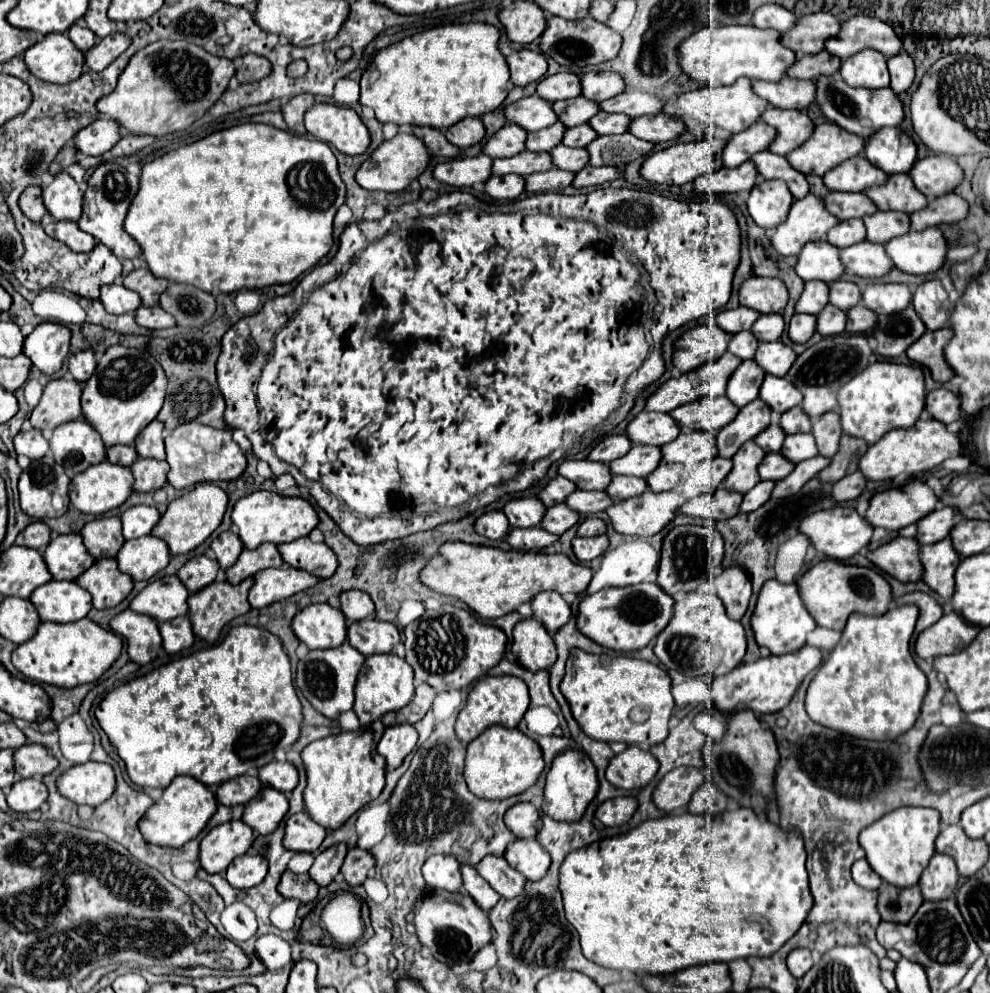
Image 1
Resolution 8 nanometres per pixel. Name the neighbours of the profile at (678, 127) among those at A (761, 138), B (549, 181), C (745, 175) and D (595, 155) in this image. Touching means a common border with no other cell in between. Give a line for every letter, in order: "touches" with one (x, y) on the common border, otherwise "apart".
A: apart
B: apart
C: apart
D: touches (639, 137)

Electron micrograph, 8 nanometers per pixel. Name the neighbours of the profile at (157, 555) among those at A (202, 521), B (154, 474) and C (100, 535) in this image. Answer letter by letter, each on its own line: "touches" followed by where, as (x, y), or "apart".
A: touches (164, 541)
B: apart
C: touches (120, 549)

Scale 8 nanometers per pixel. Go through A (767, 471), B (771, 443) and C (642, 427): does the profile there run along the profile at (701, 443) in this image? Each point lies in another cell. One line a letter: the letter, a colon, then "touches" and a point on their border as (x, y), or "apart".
A: apart
B: apart
C: touches (673, 439)

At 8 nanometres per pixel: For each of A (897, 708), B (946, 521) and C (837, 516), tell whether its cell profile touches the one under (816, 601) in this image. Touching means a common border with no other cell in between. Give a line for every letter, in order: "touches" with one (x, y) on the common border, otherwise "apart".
A: touches (868, 615)
B: apart
C: touches (832, 559)

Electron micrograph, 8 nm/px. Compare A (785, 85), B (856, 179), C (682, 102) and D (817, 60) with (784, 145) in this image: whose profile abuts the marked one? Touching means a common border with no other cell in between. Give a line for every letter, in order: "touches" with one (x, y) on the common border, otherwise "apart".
A: touches (786, 108)
B: apart
C: touches (763, 110)
D: apart

